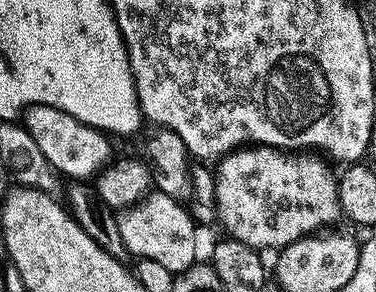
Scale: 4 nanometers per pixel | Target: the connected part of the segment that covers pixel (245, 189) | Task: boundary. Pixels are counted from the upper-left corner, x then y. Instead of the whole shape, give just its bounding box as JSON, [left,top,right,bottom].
[215,145,343,249]

